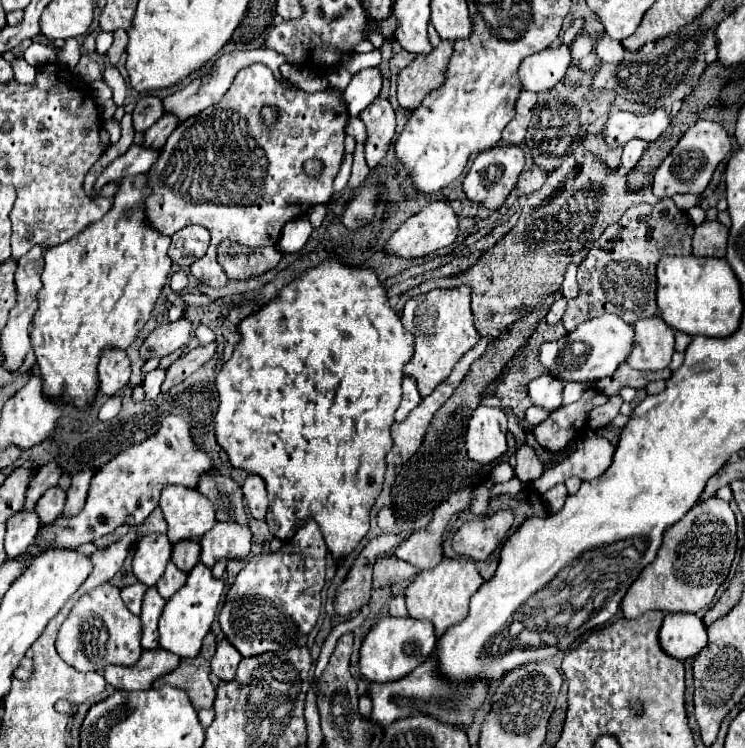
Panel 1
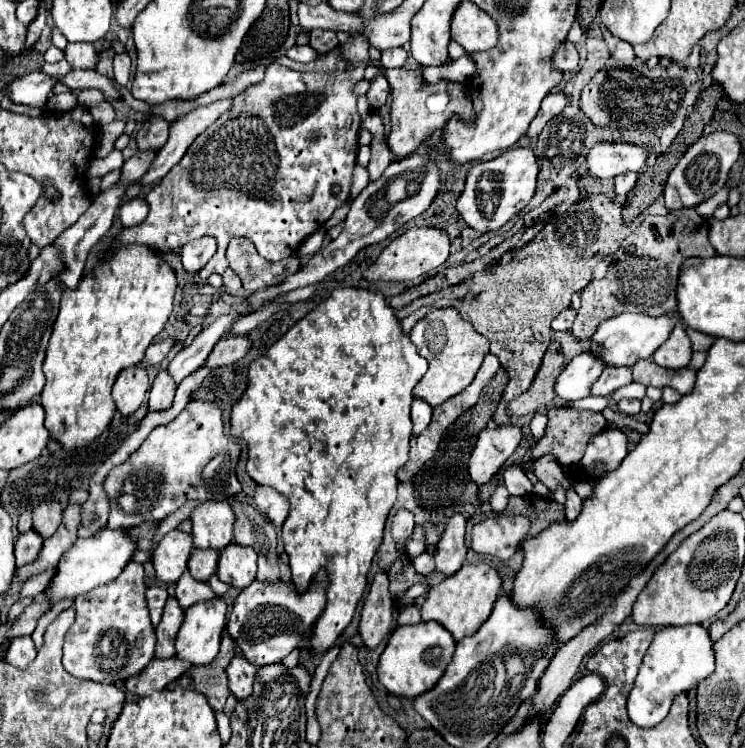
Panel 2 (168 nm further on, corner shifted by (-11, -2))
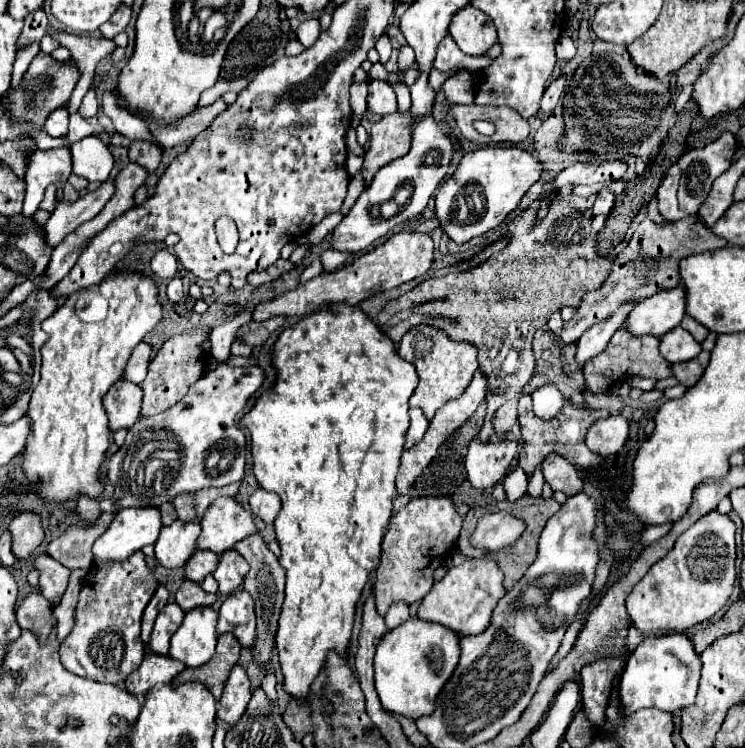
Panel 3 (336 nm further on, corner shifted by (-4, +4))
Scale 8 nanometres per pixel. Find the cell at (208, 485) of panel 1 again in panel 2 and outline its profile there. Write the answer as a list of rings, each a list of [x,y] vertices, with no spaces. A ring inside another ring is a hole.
[[[236,497],[228,499],[236,523],[234,523],[234,541],[238,545],[250,545],[258,553],[258,579],[260,581],[276,581],[280,579],[280,571],[276,567],[276,531],[274,525],[260,515],[250,503],[242,503]]]

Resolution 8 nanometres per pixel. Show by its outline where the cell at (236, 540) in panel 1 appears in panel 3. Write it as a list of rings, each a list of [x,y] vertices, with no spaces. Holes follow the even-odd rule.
[[[231,549],[229,553],[223,553],[219,557],[219,567],[213,573],[213,577],[219,583],[219,593],[229,595],[237,591],[243,585],[247,571],[249,571],[249,563],[237,551]]]

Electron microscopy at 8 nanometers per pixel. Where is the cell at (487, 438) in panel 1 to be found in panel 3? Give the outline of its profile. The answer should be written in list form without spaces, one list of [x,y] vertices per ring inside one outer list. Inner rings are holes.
[[[473,439],[465,457],[467,479],[477,489],[489,489],[503,483],[517,455],[517,443],[501,439],[497,443],[481,443]]]

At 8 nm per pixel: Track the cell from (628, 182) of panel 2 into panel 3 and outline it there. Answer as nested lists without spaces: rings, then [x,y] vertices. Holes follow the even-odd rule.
[[[609,189],[601,191],[601,193],[597,195],[597,199],[595,199],[595,205],[591,207],[591,215],[593,215],[593,217],[597,217],[597,215],[609,215],[613,203],[615,203],[613,193],[611,193]]]

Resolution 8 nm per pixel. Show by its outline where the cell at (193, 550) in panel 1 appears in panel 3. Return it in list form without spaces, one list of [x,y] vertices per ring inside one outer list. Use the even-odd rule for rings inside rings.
[[[195,551],[193,557],[185,565],[185,577],[189,581],[201,583],[209,573],[213,573],[219,565],[219,555],[209,551]]]

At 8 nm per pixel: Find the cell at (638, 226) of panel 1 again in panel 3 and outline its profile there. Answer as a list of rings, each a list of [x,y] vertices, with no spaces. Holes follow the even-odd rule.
[[[685,217],[673,225],[671,223],[657,225],[649,219],[641,221],[637,231],[633,233],[629,245],[615,259],[609,279],[603,283],[601,289],[587,293],[583,297],[581,307],[571,317],[571,321],[565,323],[565,327],[561,331],[561,341],[563,343],[577,343],[579,337],[591,325],[609,317],[609,313],[613,313],[613,309],[617,309],[617,305],[621,305],[621,301],[625,301],[625,299],[641,301],[645,297],[651,297],[657,291],[677,287],[681,283],[681,275],[679,275],[679,261],[681,259],[689,257],[689,255],[703,253],[703,251],[721,249],[725,245],[727,245],[727,241],[723,237],[715,235],[707,225],[703,225],[699,221],[699,217]]]

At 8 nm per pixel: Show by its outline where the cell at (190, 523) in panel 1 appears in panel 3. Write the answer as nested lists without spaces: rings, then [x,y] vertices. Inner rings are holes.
[[[219,497],[201,519],[201,535],[197,541],[199,549],[213,551],[217,555],[233,549],[235,543],[257,533],[253,513],[245,511],[241,503],[231,497]]]

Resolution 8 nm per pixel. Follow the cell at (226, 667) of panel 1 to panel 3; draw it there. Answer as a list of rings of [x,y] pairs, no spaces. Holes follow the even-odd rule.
[[[235,665],[227,679],[223,697],[219,699],[219,705],[217,705],[217,719],[229,723],[231,727],[237,725],[247,709],[249,699],[251,699],[249,677],[241,665]]]

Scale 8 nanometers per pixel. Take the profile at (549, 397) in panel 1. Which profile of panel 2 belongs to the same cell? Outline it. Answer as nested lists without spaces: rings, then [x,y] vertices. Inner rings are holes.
[[[580,353],[576,355],[564,371],[558,375],[554,383],[554,393],[564,401],[576,401],[590,395],[590,385],[600,377],[604,363],[600,363],[594,355]]]

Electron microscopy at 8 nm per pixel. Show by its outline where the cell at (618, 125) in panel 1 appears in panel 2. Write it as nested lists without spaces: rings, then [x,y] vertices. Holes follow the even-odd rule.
[[[600,141],[588,153],[588,173],[594,177],[616,177],[626,171],[642,173],[646,159],[652,153],[650,145],[626,141]]]

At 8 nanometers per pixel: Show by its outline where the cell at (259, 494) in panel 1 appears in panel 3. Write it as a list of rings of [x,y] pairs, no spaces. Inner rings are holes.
[[[259,487],[259,489],[251,495],[251,499],[249,499],[249,507],[251,507],[251,511],[253,511],[257,517],[261,517],[265,523],[273,523],[275,517],[277,517],[277,513],[279,513],[279,509],[281,509],[281,499],[279,499],[275,493],[265,491],[265,489]]]

